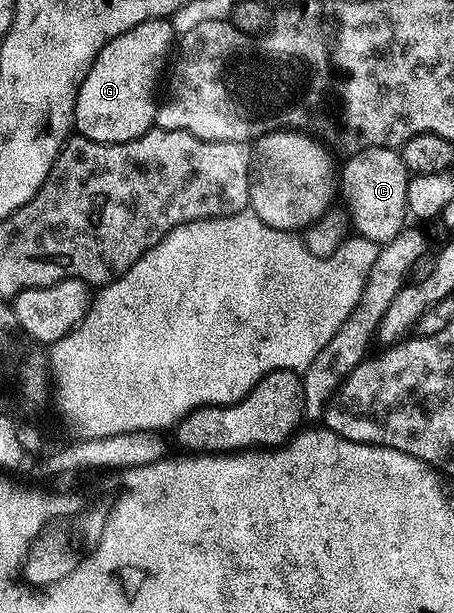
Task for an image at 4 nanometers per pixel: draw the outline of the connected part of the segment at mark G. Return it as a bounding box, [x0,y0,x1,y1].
[75,18,174,142]

